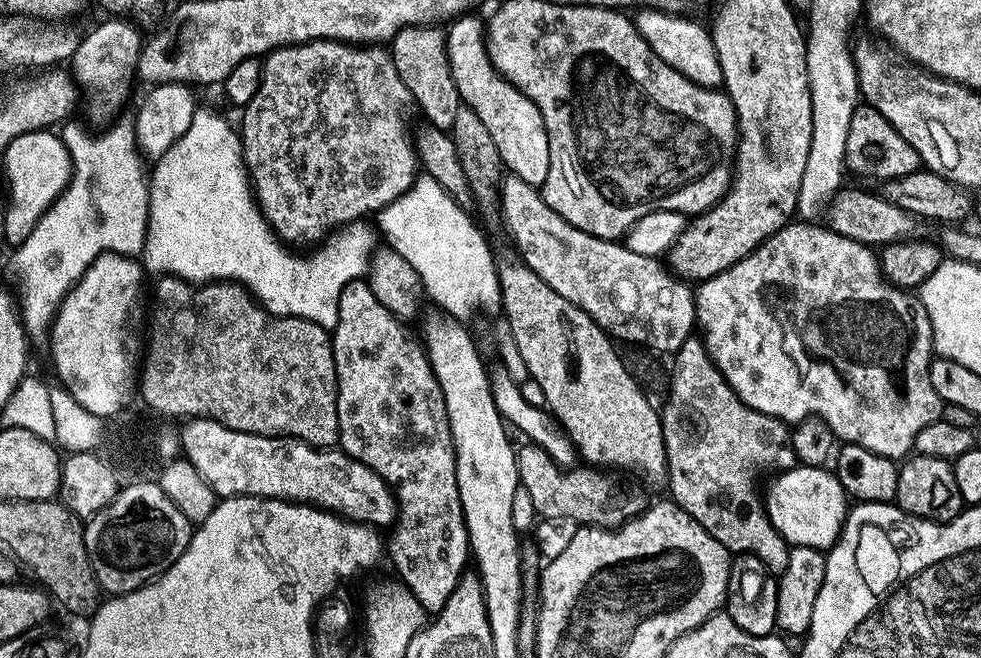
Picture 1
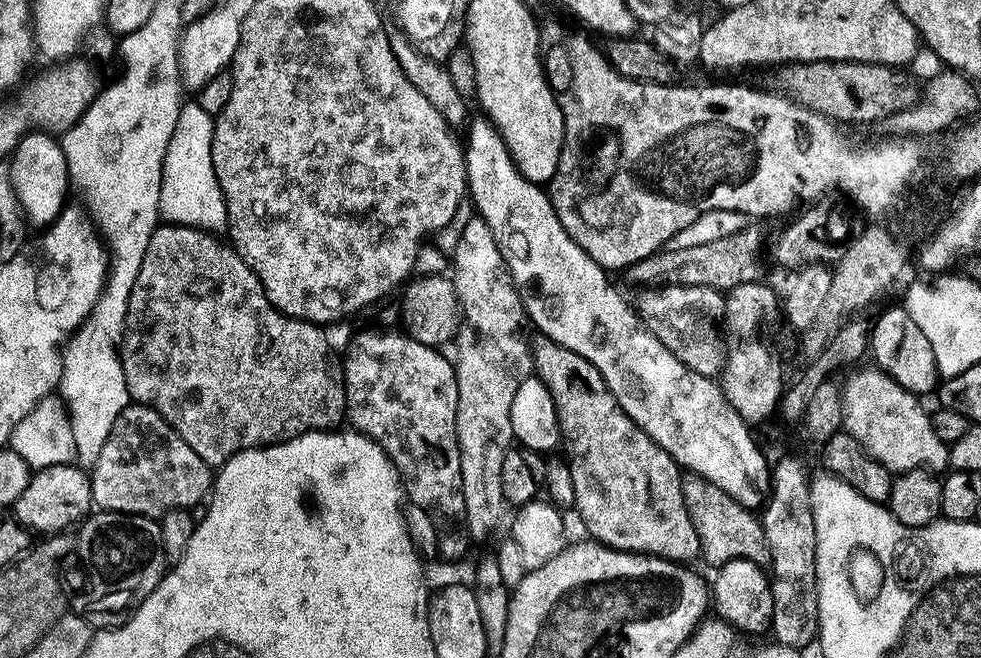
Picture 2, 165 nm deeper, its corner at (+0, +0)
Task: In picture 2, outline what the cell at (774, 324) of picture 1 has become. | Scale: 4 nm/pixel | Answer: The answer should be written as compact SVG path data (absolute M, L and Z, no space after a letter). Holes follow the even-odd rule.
M879 367L853 371L848 385L843 385L844 427L882 466L894 474L913 472L919 468L937 474L949 471L949 445L934 434L929 409L924 409L921 397L907 392Z

